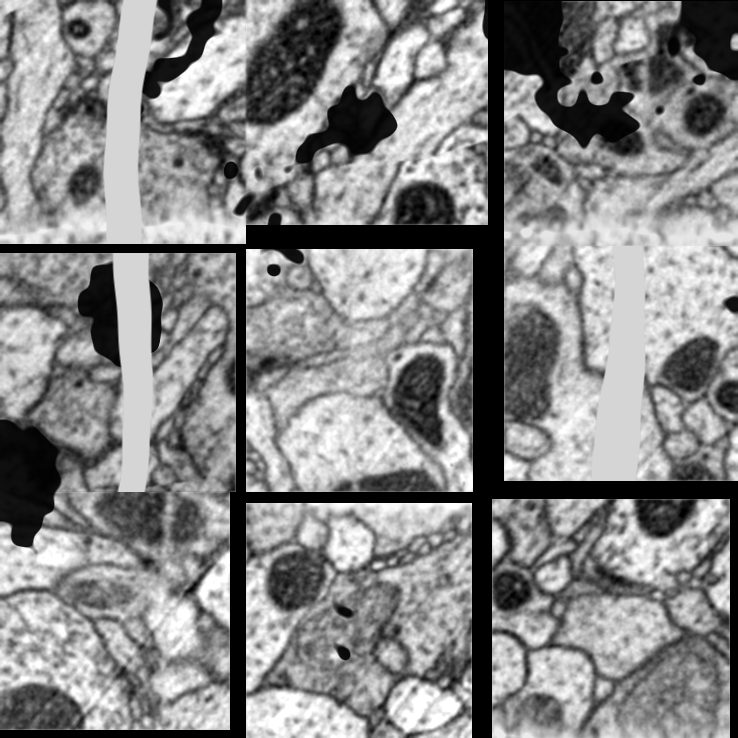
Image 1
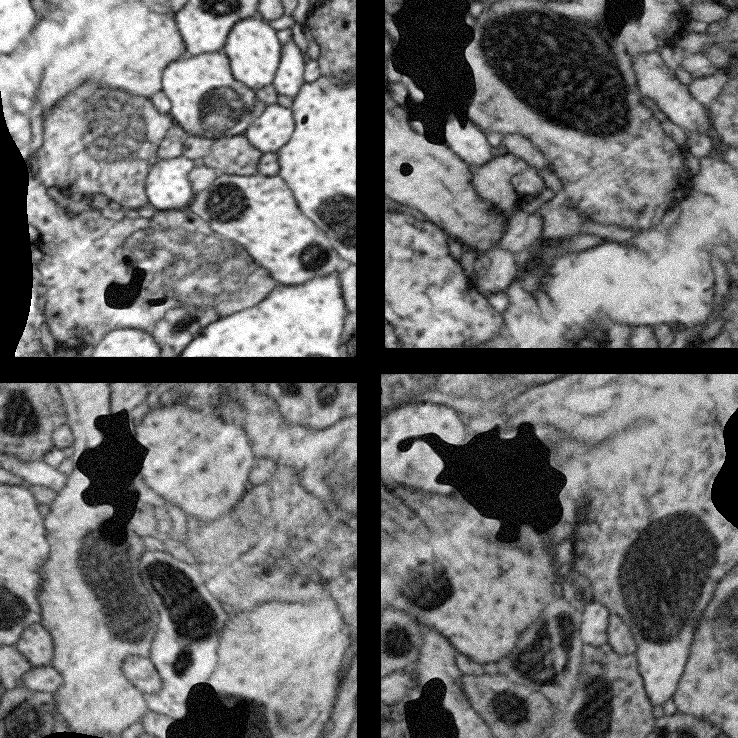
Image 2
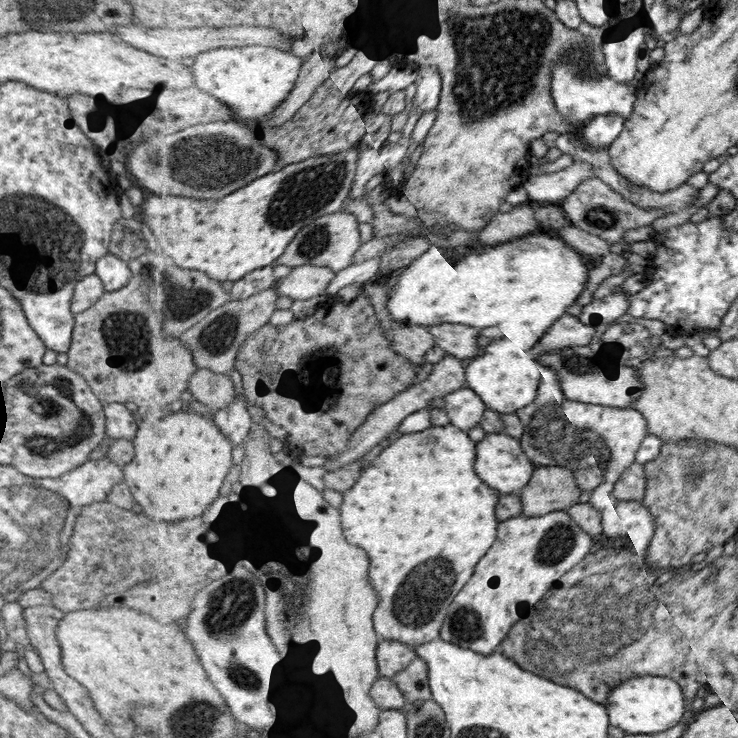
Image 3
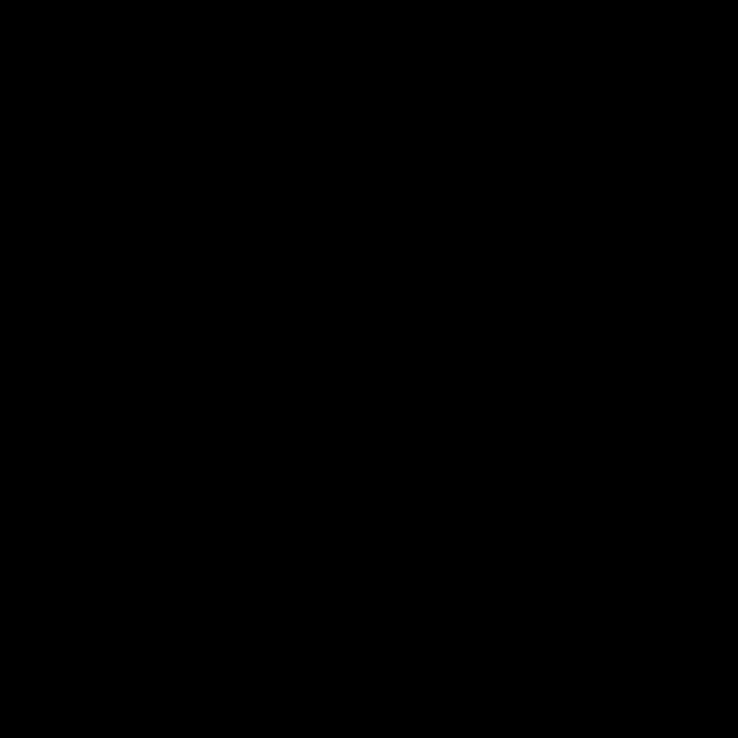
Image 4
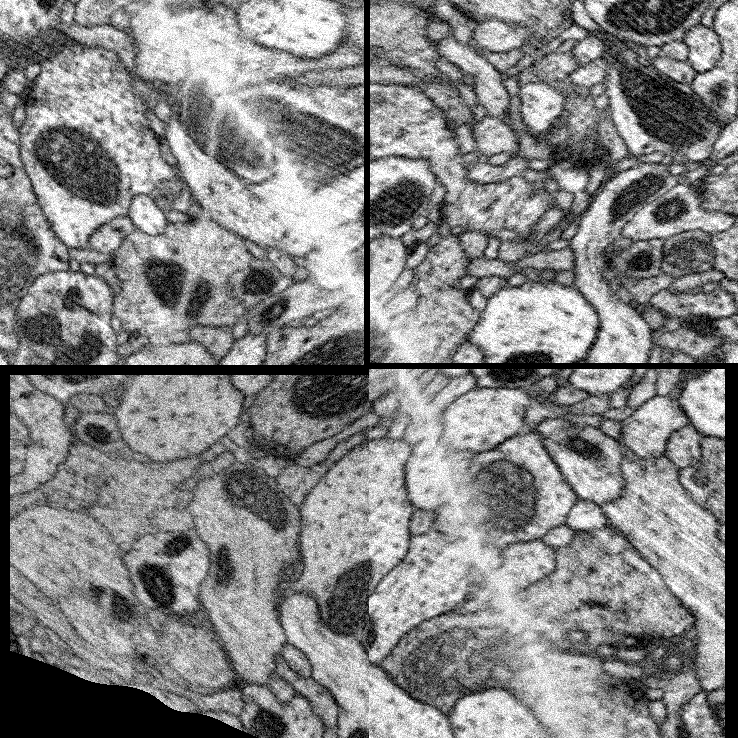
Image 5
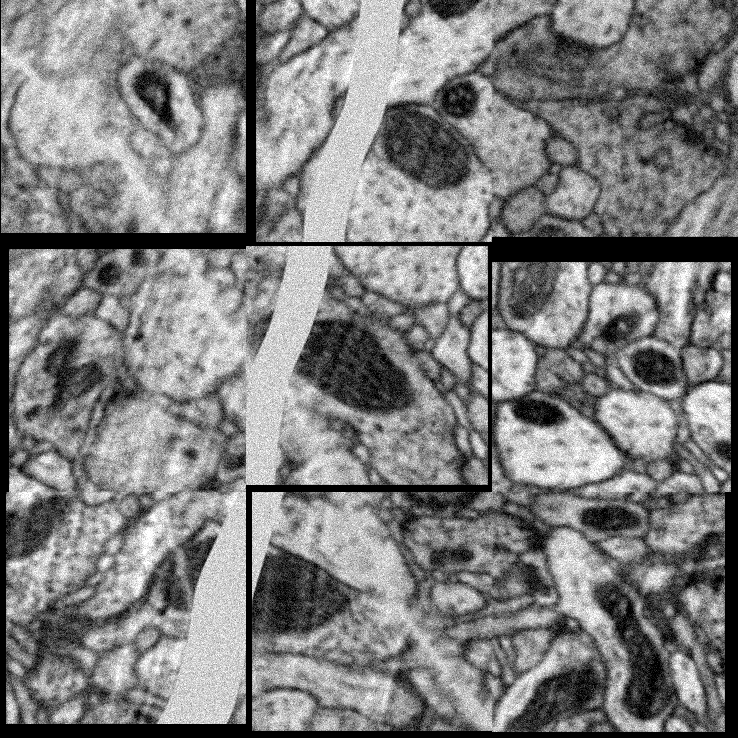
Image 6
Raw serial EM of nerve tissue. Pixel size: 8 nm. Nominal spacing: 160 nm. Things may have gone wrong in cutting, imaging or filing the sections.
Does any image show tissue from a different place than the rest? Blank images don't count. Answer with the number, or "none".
none

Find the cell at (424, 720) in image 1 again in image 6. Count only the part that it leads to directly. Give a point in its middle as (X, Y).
(598, 10)

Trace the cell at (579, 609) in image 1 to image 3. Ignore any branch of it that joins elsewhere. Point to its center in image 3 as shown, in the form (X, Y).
(686, 400)

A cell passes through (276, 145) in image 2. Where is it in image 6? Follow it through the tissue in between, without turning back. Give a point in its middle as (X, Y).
(481, 260)

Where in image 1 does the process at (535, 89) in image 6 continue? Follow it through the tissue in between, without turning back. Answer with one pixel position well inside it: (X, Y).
(429, 605)

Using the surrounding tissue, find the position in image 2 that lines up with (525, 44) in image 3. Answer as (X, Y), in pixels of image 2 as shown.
(528, 44)

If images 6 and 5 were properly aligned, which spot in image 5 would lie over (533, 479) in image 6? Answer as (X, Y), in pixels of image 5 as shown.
(542, 299)

